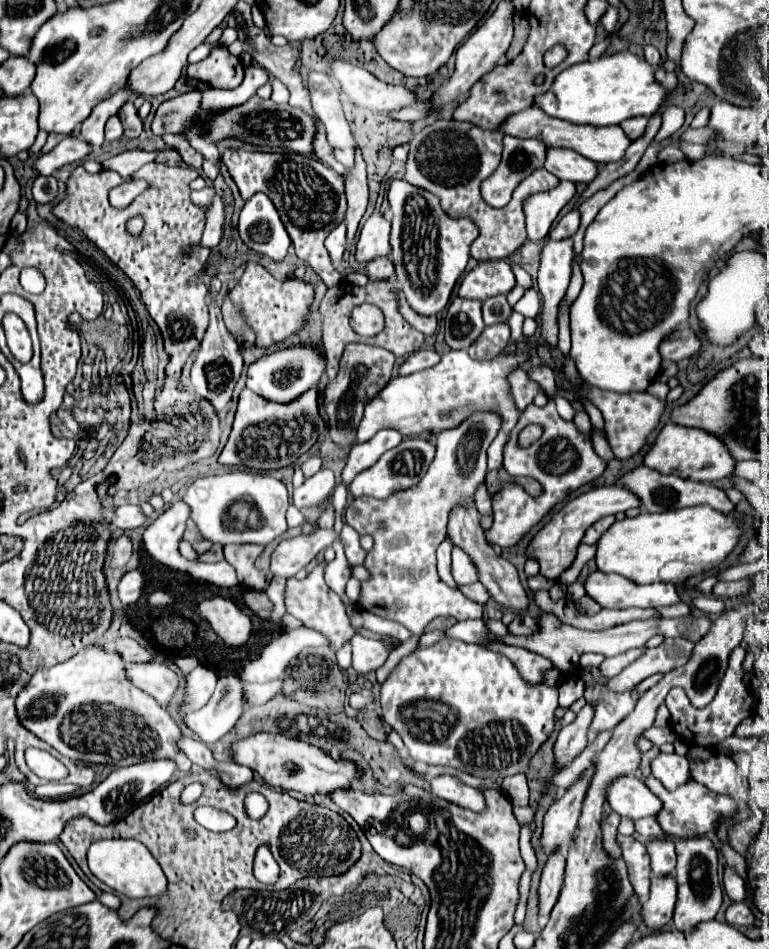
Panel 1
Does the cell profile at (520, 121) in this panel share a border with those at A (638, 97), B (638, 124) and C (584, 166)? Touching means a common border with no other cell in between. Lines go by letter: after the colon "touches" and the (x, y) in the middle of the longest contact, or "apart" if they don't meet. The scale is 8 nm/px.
A: touches (572, 121)
B: touches (625, 133)
C: touches (574, 151)

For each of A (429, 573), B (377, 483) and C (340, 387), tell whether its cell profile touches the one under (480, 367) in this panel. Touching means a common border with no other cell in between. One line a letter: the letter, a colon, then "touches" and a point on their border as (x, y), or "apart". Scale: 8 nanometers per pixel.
A: touches (470, 416)
B: touches (418, 436)
C: touches (367, 403)

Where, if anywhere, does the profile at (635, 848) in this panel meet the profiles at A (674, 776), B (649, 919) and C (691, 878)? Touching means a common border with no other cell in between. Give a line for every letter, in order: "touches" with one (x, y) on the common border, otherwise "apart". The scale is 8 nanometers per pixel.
A: apart
B: touches (649, 889)
C: apart

